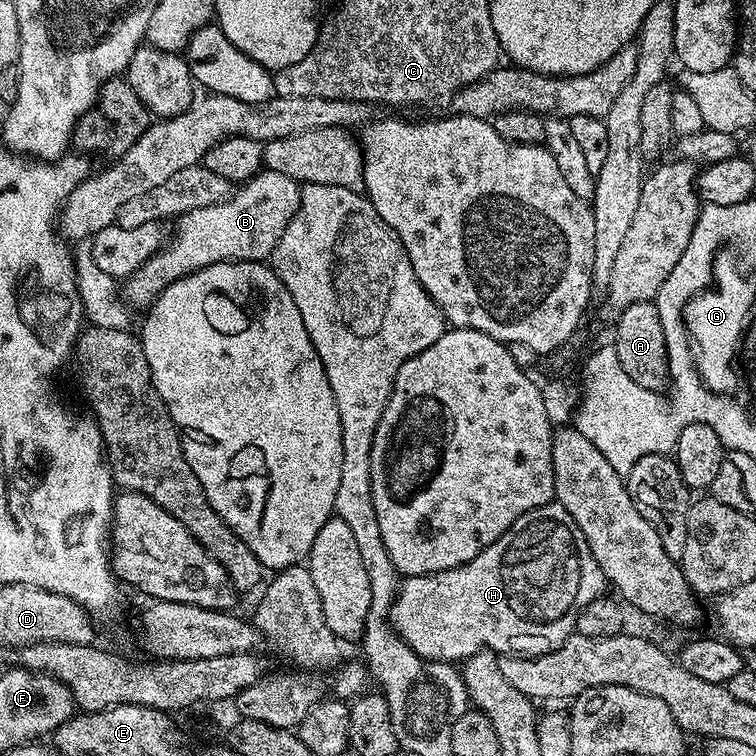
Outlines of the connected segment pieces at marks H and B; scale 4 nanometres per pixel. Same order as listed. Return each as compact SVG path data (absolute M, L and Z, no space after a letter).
M553 502L543 504L526 514L522 514L522 518L515 520L510 526L510 530L506 530L506 534L502 534L502 538L498 538L490 546L486 546L486 550L482 550L482 554L478 554L478 558L470 558L470 562L466 562L462 566L435 572L429 576L407 577L401 583L400 590L396 594L396 601L392 603L390 623L398 635L419 656L427 660L463 662L469 660L475 652L483 652L485 650L491 650L501 657L518 656L521 658L535 658L537 656L545 656L561 648L569 636L576 632L576 619L578 618L578 614L583 608L590 606L590 602L594 602L599 596L605 595L605 592L606 581L604 579L604 572L598 566L598 562L590 550L588 539L584 537L582 530L578 530L578 522L574 522L574 518L570 518L567 510L562 505Z
M261 170L251 180L244 181L222 202L214 206L202 206L200 210L190 210L175 221L176 229L171 229L170 239L159 252L155 252L141 268L123 281L122 296L129 305L147 309L158 294L183 276L202 270L211 264L227 260L267 261L276 248L282 230L290 226L290 218L300 205L301 185L286 174Z

